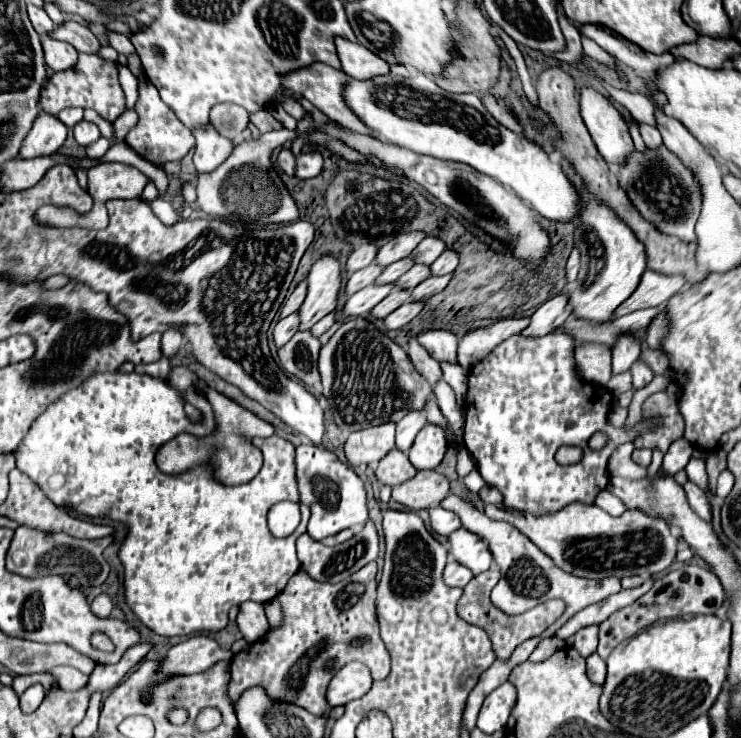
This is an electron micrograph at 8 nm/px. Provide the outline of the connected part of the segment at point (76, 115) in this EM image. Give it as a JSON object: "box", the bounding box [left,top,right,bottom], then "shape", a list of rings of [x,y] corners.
{"box":[58,108,84,128],"shape":[[[68,108],[62,110],[58,115],[58,119],[68,128],[73,128],[76,123],[83,119],[84,110],[82,108]]]}

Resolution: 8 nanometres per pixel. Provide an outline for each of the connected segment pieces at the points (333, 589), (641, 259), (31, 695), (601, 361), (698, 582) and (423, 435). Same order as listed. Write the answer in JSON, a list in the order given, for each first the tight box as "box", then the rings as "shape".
[{"box":[228,562,390,716],"shape":[[[376,562],[338,584],[316,582],[300,570],[280,594],[282,624],[230,660],[228,698],[232,706],[246,688],[260,686],[272,700],[290,702],[314,716],[322,716],[328,712],[328,682],[352,660],[366,664],[374,680],[384,680],[390,672],[390,654],[378,632],[374,600]]]},{"box":[568,168,646,324],"shape":[[[568,168],[568,178],[578,186],[584,202],[584,212],[576,220],[574,244],[582,254],[582,264],[578,272],[578,284],[568,294],[568,304],[576,318],[584,318],[596,324],[604,324],[612,320],[614,310],[638,288],[638,282],[646,270],[646,254],[644,246],[634,240],[634,232],[626,228],[626,224],[610,212],[610,208],[598,204],[586,190],[582,180]]]},{"box":[24,684,44,712],"shape":[[[40,684],[30,686],[30,688],[28,688],[28,710],[24,710],[24,712],[34,712],[34,710],[42,704],[42,700],[44,700],[44,690],[42,690],[42,686],[40,686]]]},{"box":[576,344,610,386],"shape":[[[586,344],[576,348],[576,364],[582,370],[584,380],[606,386],[610,380],[610,352],[600,344]]]},{"box":[598,566,724,658],"shape":[[[682,566],[678,570],[668,572],[664,578],[656,580],[650,592],[640,596],[634,604],[622,608],[620,612],[614,612],[604,624],[600,626],[600,644],[598,644],[598,656],[608,658],[608,654],[624,640],[632,638],[642,628],[666,620],[666,618],[680,618],[684,614],[716,614],[722,608],[724,602],[724,588],[718,578],[710,574],[708,568],[700,566]]]},{"box":[408,424,446,470],"shape":[[[426,424],[418,432],[408,458],[416,470],[434,470],[442,462],[444,454],[446,454],[444,430],[440,426]]]}]

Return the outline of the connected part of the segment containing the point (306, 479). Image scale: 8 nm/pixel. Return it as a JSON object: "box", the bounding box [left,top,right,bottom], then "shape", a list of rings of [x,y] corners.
{"box":[296,444,368,540],"shape":[[[300,444],[296,446],[296,480],[300,500],[310,506],[312,516],[308,524],[308,534],[314,540],[324,540],[328,536],[336,536],[340,530],[364,524],[368,520],[366,508],[366,490],[362,480],[348,468],[338,456],[326,448],[316,444]]]}

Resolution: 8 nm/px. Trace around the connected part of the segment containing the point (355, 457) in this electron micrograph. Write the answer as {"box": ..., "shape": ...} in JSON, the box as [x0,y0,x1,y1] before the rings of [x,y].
{"box":[344,424,394,466],"shape":[[[382,424],[352,432],[344,444],[346,460],[350,466],[380,462],[394,448],[394,424]]]}

